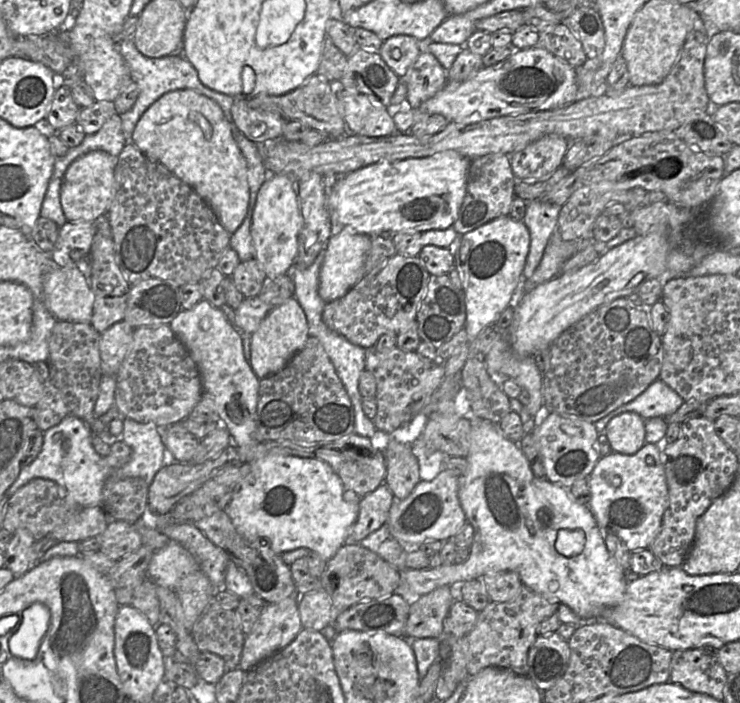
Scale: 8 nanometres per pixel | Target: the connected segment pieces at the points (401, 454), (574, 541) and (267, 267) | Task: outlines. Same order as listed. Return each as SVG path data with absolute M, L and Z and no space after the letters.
M390 439L386 450L386 483L393 495L405 499L419 483L419 461L411 445Z
M474 416L470 417L469 421L471 425L470 448L467 456L465 457L468 461L468 468L466 473L459 477L458 497L468 523L470 523L474 528L474 540L470 546L470 556L463 563L453 563L450 565L442 564L441 566L435 568L429 567L424 569L398 570L402 572L402 581L408 585L409 590L414 594L415 597L419 597L428 594L436 588L444 585L459 586L469 580L482 579L482 577L487 573L512 571L519 575L525 587L542 595L549 601L556 603L561 602L561 604L571 608L579 617L586 621L600 620L600 614L602 612L604 612L606 609L617 606L624 599L628 584L627 571L624 571L619 566L615 558L608 552L602 529L597 524L588 505L578 503L572 496L569 488L564 487L563 485L555 484L549 481L547 478L541 479L536 477L531 470L530 462L521 451L519 444L507 439L503 435L498 424L494 424L489 420Z
M270 174L259 189L250 228L255 259L262 266L266 277L287 274L298 254L298 234L301 214L297 184L287 175Z

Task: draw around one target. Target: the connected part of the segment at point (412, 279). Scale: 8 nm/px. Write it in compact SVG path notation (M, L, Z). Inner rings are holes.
M395 254L376 274L365 274L344 296L326 303L322 321L332 331L340 334L351 343L365 349L372 348L386 333L400 333L412 322L416 322L419 305L426 293L431 274L419 256L405 257Z

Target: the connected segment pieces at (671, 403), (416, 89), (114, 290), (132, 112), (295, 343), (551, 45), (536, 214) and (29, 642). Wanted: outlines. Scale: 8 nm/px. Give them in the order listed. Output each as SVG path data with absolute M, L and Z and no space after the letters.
M660 378L651 383L640 395L621 405L594 424L598 433L603 433L608 422L624 412L635 412L643 419L665 417L673 414L685 401Z
M423 46L416 61L400 79L407 85L405 104L408 108L417 108L446 85L447 72Z
M100 216L95 225L96 233L90 250L89 282L94 295L93 314L90 324L97 332L102 334L113 324L124 320L131 284L129 284L115 261L114 242L108 216Z
M131 39L123 40L119 44L119 52L129 69L132 81L137 84L139 89L138 98L134 105L130 110L120 115L125 144L131 142L132 133L142 114L161 96L174 90L192 89L211 98L220 105L226 117L231 120L231 107L235 98L206 87L200 81L196 69L182 55L171 54L158 58L145 57L137 50Z
M294 296L272 308L250 336L252 371L259 379L279 372L292 356L303 348L308 336L308 325L304 311Z
M565 23L540 30L537 46L546 49L574 68L582 66L587 60L581 42Z
M540 199L525 202L526 211L523 222L529 229L530 248L523 277L528 280L539 266L551 235L557 230L561 206Z
M35 602L19 616L16 630L11 631L9 649L14 658L34 660L50 624L50 610Z

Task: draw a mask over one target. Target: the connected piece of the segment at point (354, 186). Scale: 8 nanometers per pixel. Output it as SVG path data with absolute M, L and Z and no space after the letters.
M445 150L428 157L382 160L341 176L327 196L332 218L341 226L375 237L383 232L422 233L453 226L466 193L470 159L455 150Z

